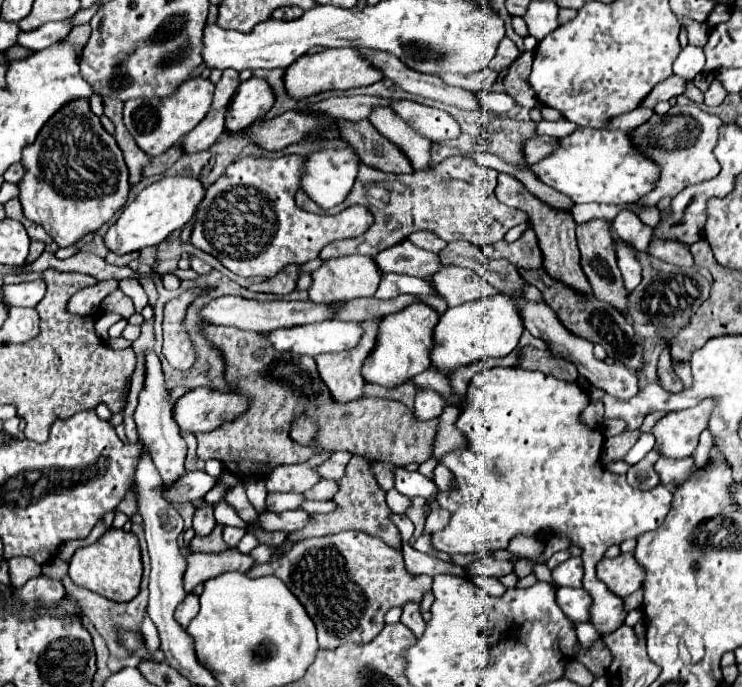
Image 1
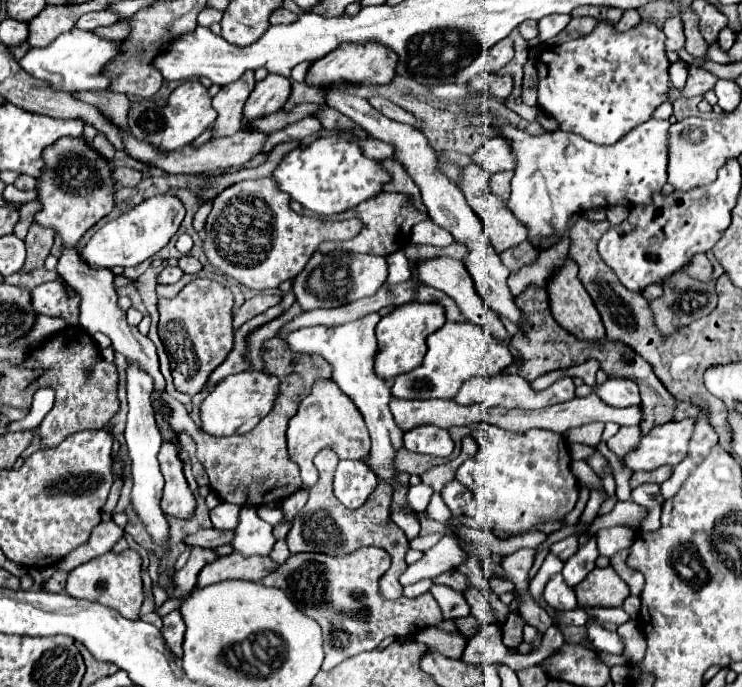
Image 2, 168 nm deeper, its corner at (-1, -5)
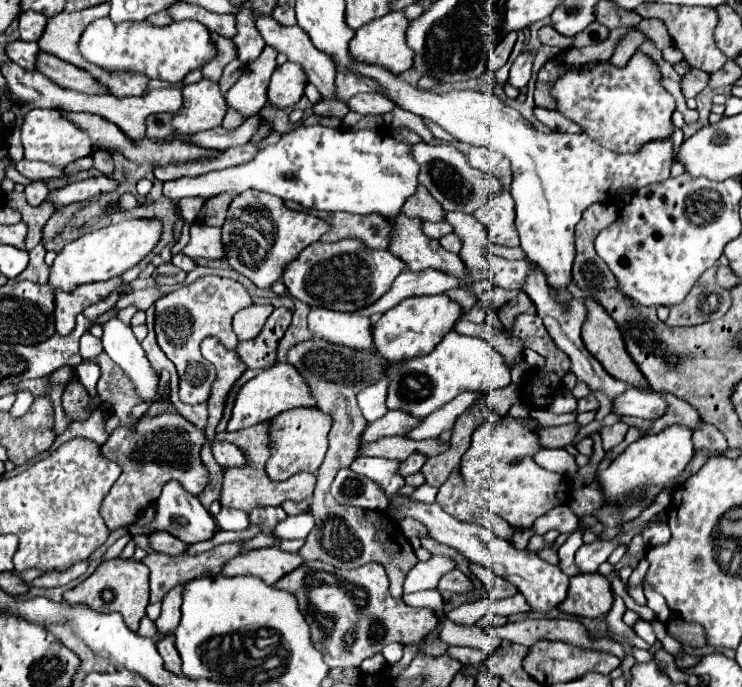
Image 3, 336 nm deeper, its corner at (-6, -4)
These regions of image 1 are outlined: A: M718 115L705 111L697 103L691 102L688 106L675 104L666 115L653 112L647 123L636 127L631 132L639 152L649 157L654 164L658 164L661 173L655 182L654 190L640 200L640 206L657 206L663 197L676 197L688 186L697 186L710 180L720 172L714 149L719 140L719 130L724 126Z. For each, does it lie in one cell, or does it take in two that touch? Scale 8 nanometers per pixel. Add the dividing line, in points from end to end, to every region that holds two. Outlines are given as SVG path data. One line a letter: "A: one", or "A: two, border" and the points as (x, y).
A: one

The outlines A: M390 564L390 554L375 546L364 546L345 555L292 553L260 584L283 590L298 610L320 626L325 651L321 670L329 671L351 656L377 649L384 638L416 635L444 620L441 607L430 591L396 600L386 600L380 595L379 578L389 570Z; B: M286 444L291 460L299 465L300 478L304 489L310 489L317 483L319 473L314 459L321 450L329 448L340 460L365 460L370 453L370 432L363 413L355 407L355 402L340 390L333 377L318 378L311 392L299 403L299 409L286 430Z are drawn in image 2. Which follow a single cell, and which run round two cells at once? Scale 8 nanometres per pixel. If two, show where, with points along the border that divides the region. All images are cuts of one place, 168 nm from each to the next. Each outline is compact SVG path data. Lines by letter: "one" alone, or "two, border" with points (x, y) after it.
A: one
B: one

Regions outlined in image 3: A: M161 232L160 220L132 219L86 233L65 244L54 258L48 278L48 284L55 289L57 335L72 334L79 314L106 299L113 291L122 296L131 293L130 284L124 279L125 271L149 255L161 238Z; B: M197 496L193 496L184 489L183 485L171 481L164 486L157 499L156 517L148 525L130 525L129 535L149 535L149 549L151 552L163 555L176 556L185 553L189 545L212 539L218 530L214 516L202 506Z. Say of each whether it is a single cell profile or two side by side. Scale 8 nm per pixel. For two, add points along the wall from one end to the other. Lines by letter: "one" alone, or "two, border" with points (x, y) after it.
A: two, border (123, 277), (118, 275), (103, 281), (84, 283), (71, 292), (55, 290)
B: two, border (149, 535), (157, 531), (168, 532), (188, 546)

